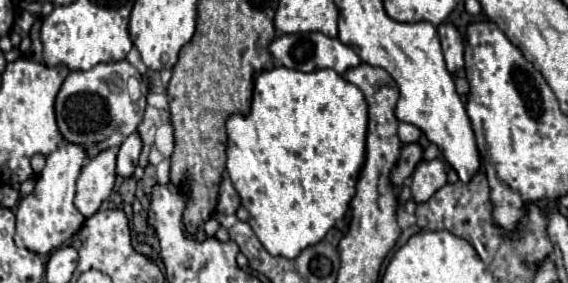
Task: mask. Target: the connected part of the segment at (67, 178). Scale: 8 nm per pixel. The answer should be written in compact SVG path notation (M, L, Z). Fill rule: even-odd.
M66 143L64 147L60 145L46 157L46 167L40 171L40 179L36 179L34 191L16 207L16 235L22 239L22 245L26 249L38 255L48 255L64 241L68 241L84 223L84 215L74 205L76 181L80 177L84 161L86 151L76 143Z

